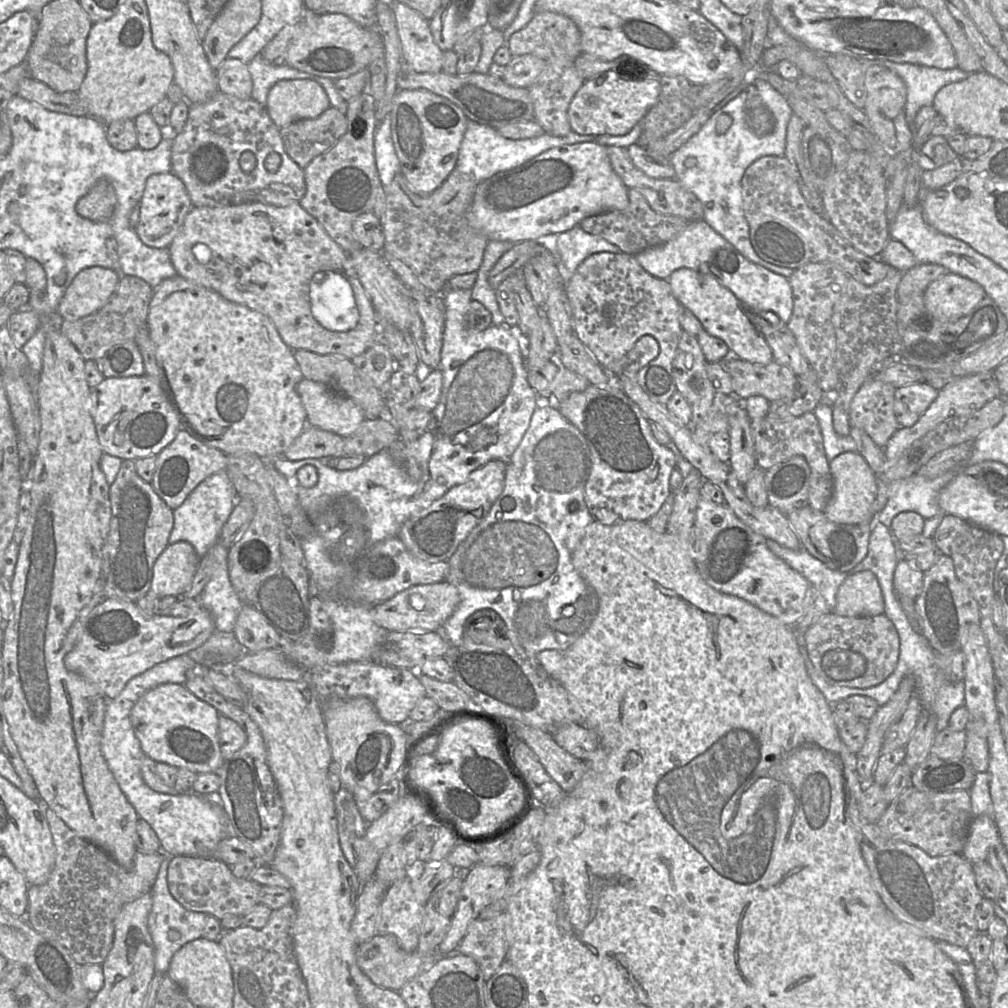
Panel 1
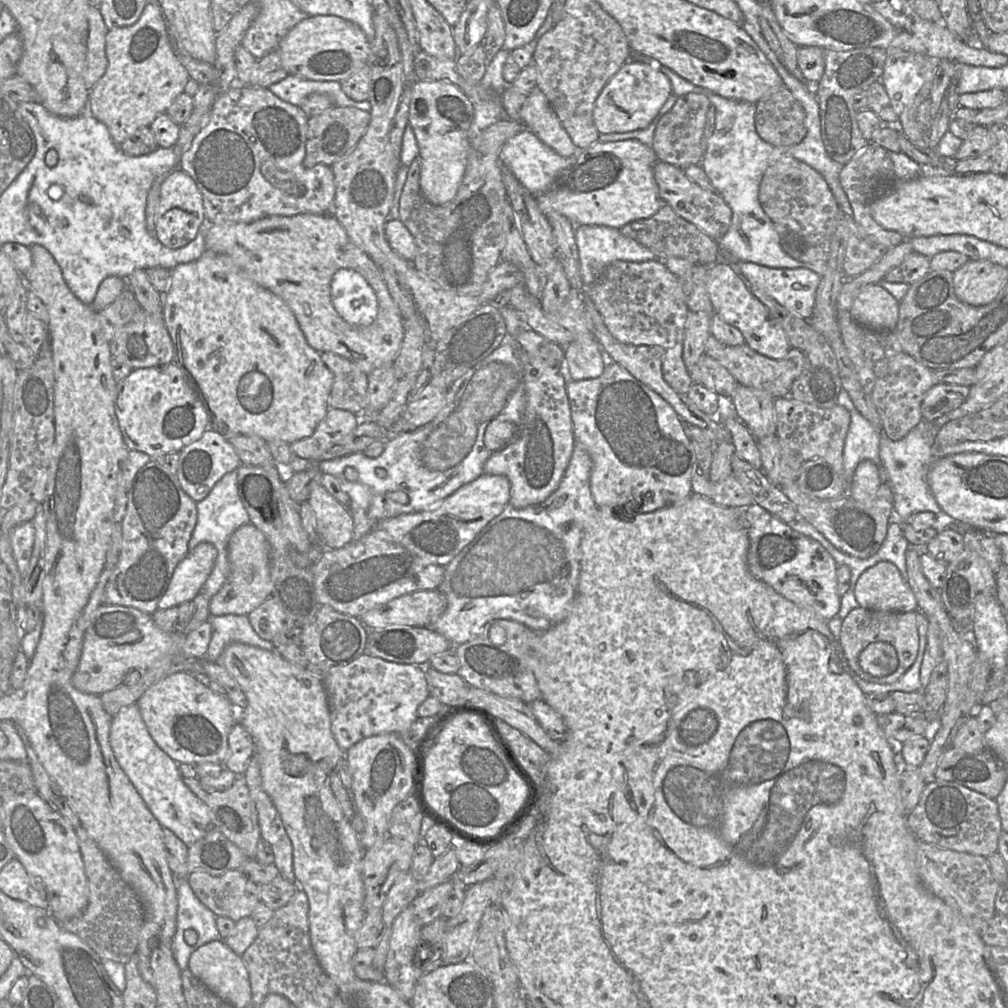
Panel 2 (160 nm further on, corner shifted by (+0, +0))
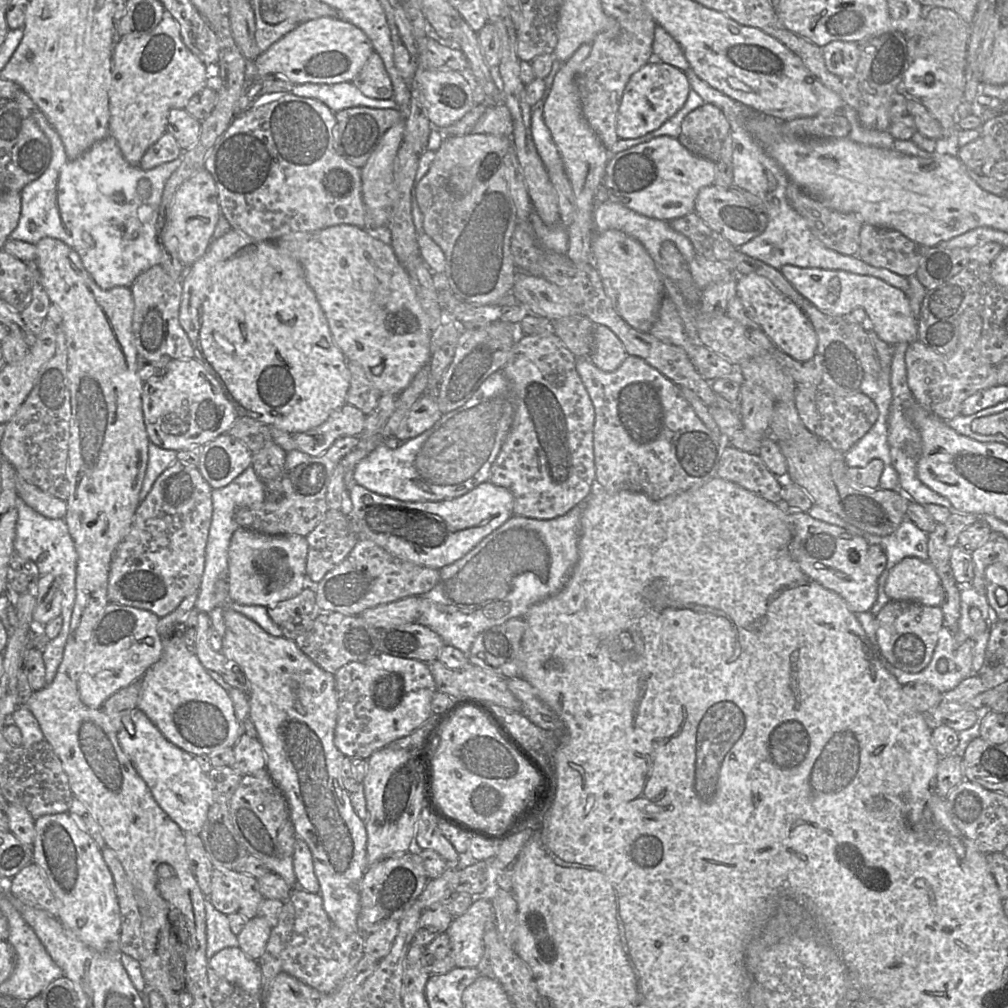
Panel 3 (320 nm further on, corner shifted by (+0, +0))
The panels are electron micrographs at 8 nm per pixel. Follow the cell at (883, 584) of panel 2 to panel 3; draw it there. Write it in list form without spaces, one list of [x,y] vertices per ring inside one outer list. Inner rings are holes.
[[[907,557],[889,571],[883,592],[891,601],[940,606],[944,600],[941,579],[926,560]]]

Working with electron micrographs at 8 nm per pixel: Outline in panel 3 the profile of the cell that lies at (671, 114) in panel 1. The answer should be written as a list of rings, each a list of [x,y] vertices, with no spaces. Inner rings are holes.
[[[704,103],[685,116],[677,138],[692,154],[716,162],[730,129],[720,109],[712,103]]]

